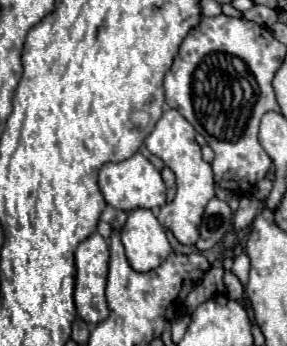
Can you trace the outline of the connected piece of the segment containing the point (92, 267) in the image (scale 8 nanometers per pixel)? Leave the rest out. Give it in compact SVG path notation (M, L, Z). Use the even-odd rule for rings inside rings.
M92 233L76 249L76 279L78 279L78 315L88 325L98 325L110 311L106 305L106 269L108 243Z

